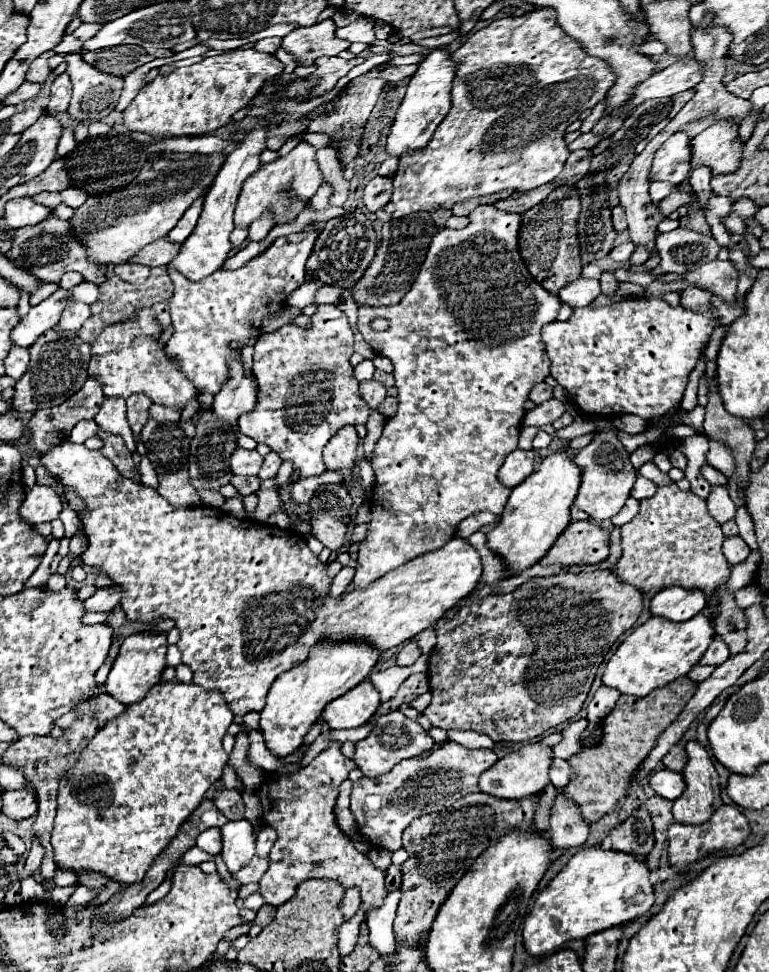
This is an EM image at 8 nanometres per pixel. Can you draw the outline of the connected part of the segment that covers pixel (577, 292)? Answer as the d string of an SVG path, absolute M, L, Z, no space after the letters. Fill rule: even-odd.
M578 277L576 281L568 283L558 291L558 297L562 303L568 303L572 307L586 307L600 295L600 281L598 279L586 279Z

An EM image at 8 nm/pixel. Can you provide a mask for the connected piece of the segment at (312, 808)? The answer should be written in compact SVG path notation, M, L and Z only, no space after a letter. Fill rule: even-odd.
M330 741L328 749L324 749L308 767L302 767L296 773L266 773L264 783L256 789L256 795L262 803L264 823L278 835L270 851L268 871L258 881L260 895L266 903L274 907L282 905L294 895L300 881L312 877L336 879L346 889L358 885L362 891L364 911L380 905L386 897L386 873L376 869L364 853L356 851L352 839L338 829L334 817L340 783L354 767L356 763L342 753L342 745L338 741Z

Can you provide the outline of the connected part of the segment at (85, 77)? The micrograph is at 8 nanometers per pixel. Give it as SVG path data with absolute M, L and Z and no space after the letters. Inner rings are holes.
M68 53L64 59L68 63L66 73L74 85L68 113L74 119L100 121L116 107L124 79L100 73L96 67L88 65L80 53Z

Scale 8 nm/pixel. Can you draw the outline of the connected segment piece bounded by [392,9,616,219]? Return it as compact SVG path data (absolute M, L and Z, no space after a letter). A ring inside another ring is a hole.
M536 9L532 13L524 13L520 17L502 17L502 19L494 19L492 23L488 23L486 27L478 29L474 35L470 35L466 39L466 43L456 49L452 53L452 59L460 63L460 71L456 73L456 81L452 85L452 109L450 113L444 117L444 121L436 127L432 139L428 141L428 145L424 149L414 149L414 151L406 151L400 157L398 169L392 177L394 181L394 193L392 193L392 203L396 205L396 211L392 213L394 219L398 217L406 217L410 213L416 211L438 211L438 209L452 209L456 203L474 199L474 197L482 197L482 195L492 195L492 193L500 193L504 189L514 189L514 191L530 191L536 189L544 183L550 183L558 177L558 173L562 171L564 161L568 159L570 151L568 145L564 141L566 129L572 121L576 121L580 117L580 113L584 113L586 109L592 109L598 101L602 101L606 97L606 93L614 87L616 83L616 73L614 69L598 57L588 55L582 45L572 39L568 33L564 33L556 21L556 13L552 9Z

